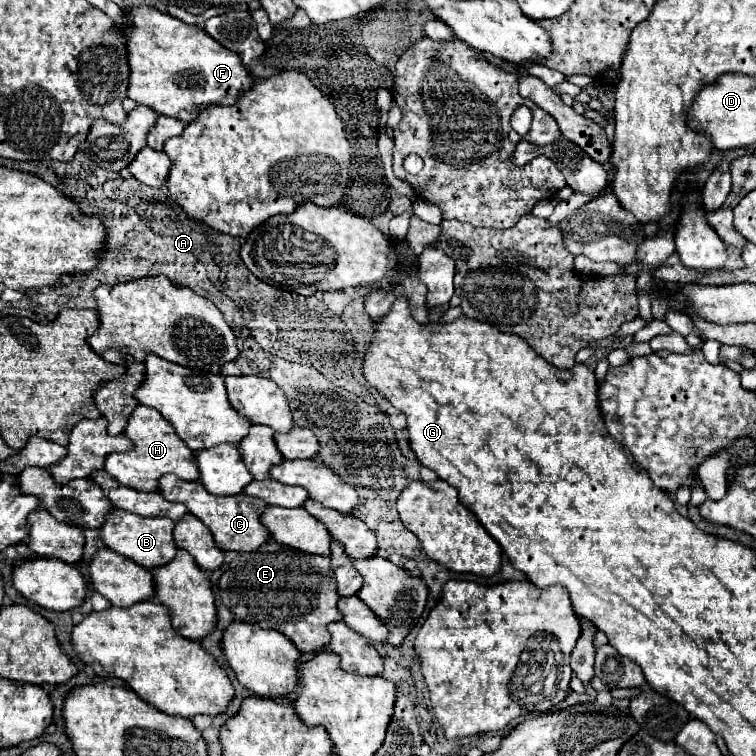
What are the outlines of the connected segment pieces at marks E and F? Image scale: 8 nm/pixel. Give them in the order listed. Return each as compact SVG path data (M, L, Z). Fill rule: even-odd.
M336 541L330 545L330 557L310 555L302 551L250 551L240 553L222 573L218 581L218 595L224 607L236 619L274 629L286 635L298 651L320 651L328 645L328 623L340 621L342 613L336 607L340 595L354 595L362 585L360 573L354 569L352 559ZM332 561L332 569L330 569ZM334 571L334 577L332 577ZM338 583L338 591L336 591Z
M134 7L128 13L128 19L132 21L132 27L124 27L128 37L128 63L132 69L128 97L138 105L146 105L158 115L174 117L188 125L190 121L198 119L202 109L200 105L236 105L238 99L244 97L244 93L248 93L248 89L252 89L256 83L256 79L240 61L240 55L222 47L202 27L186 25L184 21L154 7Z

